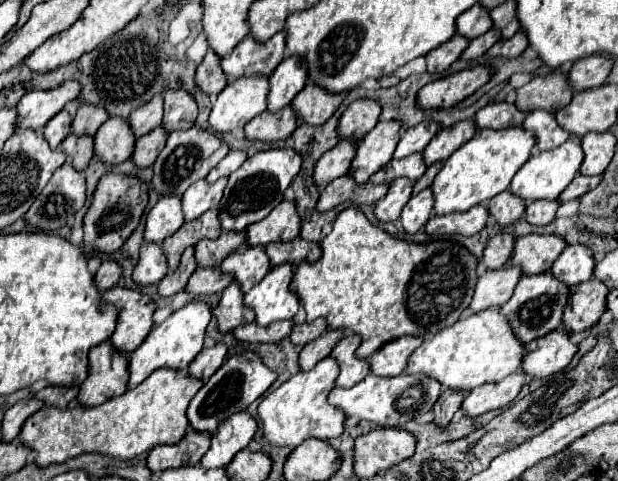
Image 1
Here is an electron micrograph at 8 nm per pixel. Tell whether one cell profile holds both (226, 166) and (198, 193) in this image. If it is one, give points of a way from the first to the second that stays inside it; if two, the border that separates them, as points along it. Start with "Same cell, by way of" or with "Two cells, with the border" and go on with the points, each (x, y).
Two cells, with the border (205, 180), (209, 184), (212, 184), (216, 181), (219, 181), (221, 178), (227, 178)

